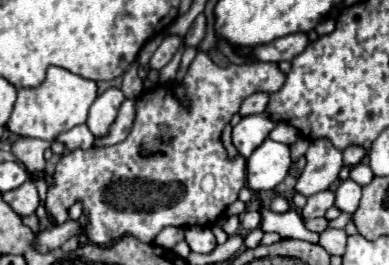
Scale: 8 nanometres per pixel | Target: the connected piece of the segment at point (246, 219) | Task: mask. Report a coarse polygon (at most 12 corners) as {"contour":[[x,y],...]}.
{"contour":[[250,210],[240,216],[246,230],[260,226],[260,212]]}

